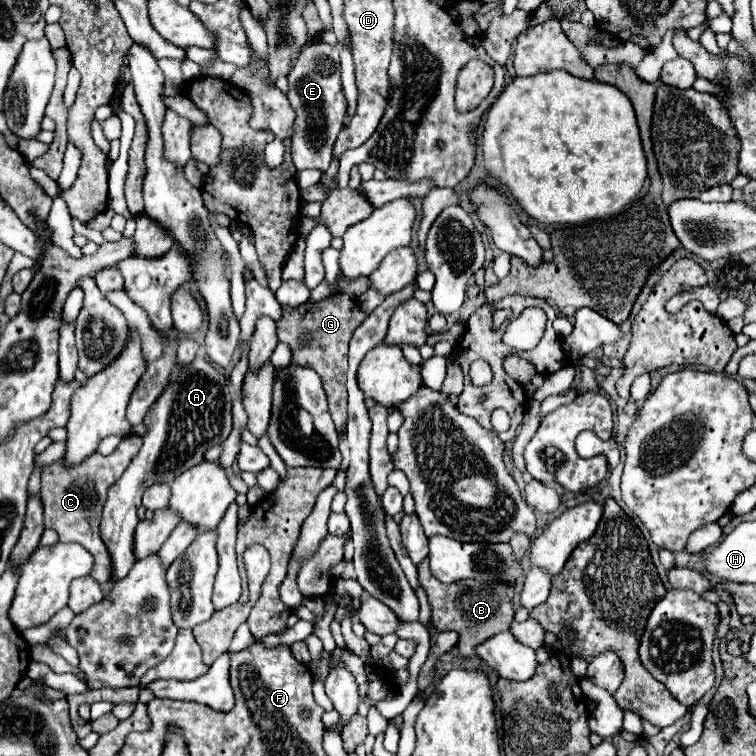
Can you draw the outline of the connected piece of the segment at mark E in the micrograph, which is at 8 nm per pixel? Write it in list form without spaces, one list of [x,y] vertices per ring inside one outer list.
[[[310,43],[302,49],[288,77],[288,101],[296,113],[292,133],[292,161],[296,169],[326,171],[332,161],[332,147],[348,113],[348,103],[340,81],[340,57],[336,47],[328,43]]]

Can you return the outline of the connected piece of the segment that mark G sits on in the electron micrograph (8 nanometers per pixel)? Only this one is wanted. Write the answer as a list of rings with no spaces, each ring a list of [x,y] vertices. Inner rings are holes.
[[[336,293],[326,297],[324,301],[308,301],[306,313],[298,313],[298,309],[284,309],[284,317],[276,323],[278,325],[278,339],[288,343],[292,349],[292,359],[298,365],[312,365],[324,381],[324,391],[330,403],[330,415],[338,425],[346,425],[346,369],[348,369],[348,343],[352,339],[354,329],[366,319],[368,315],[346,295]],[[310,335],[310,341],[302,345],[300,337]]]

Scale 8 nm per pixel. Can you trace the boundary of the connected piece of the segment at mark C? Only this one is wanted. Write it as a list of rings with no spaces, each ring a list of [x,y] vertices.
[[[130,433],[120,441],[116,451],[106,457],[100,453],[92,453],[90,457],[86,457],[82,463],[78,463],[74,467],[66,467],[64,461],[60,459],[42,471],[40,495],[42,495],[42,503],[44,503],[44,525],[58,533],[60,543],[80,543],[86,551],[92,553],[94,567],[90,571],[90,577],[94,577],[102,587],[110,585],[112,563],[110,563],[108,551],[104,549],[104,543],[98,535],[100,513],[102,513],[102,507],[106,501],[108,487],[120,479],[124,469],[130,465],[132,457],[140,451],[140,441],[142,441],[142,437]]]

